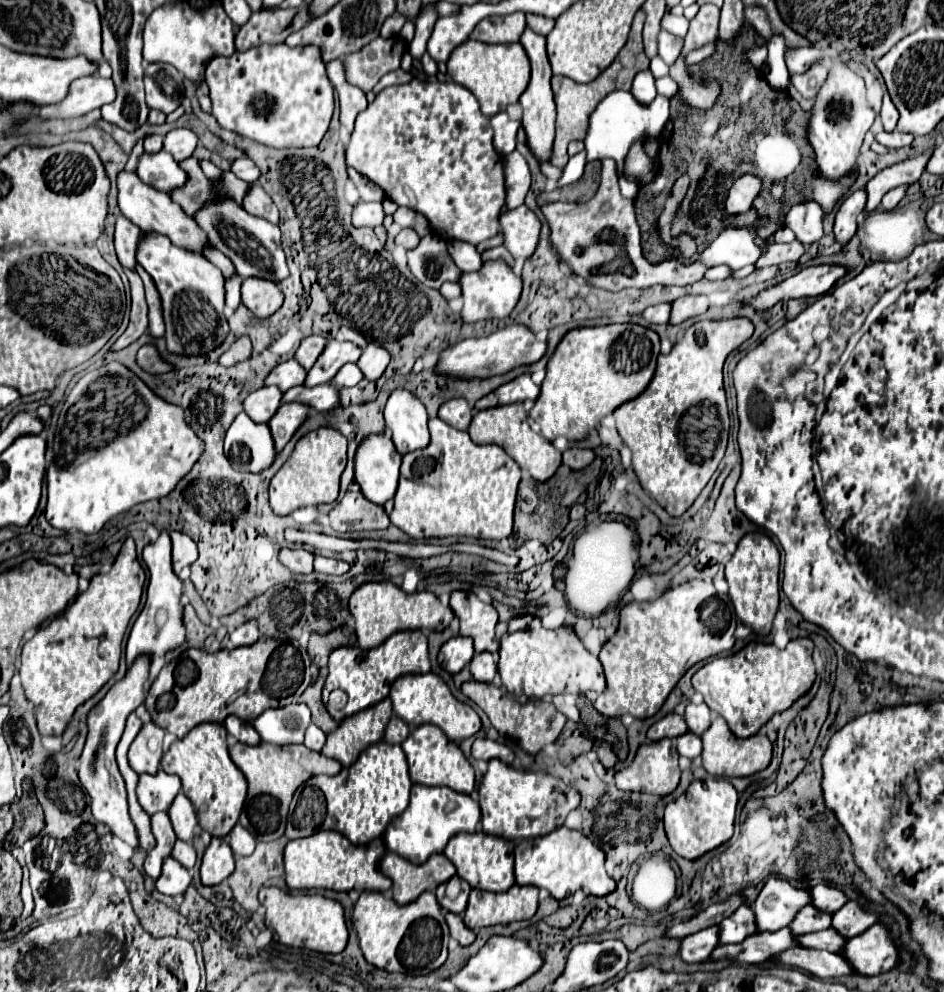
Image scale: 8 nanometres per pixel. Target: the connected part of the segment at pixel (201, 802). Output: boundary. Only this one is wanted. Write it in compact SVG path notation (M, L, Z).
M200 723L184 739L174 741L162 757L162 769L180 777L182 793L192 801L198 825L212 837L226 837L230 833L246 799L246 779L228 755L226 735L220 723Z

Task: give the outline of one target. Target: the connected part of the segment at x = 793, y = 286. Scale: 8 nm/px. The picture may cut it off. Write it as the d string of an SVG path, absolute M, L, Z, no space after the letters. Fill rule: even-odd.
M838 265L806 267L800 273L784 279L782 283L760 291L756 297L744 301L744 305L754 307L756 311L766 311L774 307L778 301L788 301L798 297L820 297L828 293L830 287L844 275L846 275L846 269Z

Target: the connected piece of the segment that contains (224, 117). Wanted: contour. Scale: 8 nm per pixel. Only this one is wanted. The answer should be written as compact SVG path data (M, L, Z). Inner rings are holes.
M262 45L258 49L236 51L232 57L216 57L206 67L206 83L210 87L212 115L216 121L242 137L254 139L262 145L276 149L314 147L328 131L334 111L334 87L326 77L324 61L316 47L288 47L288 45Z

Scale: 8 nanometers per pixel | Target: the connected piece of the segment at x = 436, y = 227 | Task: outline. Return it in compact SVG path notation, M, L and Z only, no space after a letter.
M412 79L410 83L404 83L404 85L396 85L396 87L386 87L382 89L374 103L370 103L362 113L358 113L356 117L356 125L354 125L354 131L352 131L352 139L348 143L348 149L346 149L346 163L350 167L354 167L358 173L366 175L370 181L374 181L376 185L380 185L386 193L388 199L392 199L396 205L404 205L404 207L410 207L418 213L422 213L432 231L442 237L444 241L466 241L466 243L472 243L472 245L478 245L480 241L486 241L490 237L494 237L500 229L498 225L498 217L500 217L500 209L504 207L504 199L506 199L506 191L504 191L504 171L502 171L502 159L500 155L494 151L494 145L492 145L492 127L490 127L490 119L486 115L482 115L480 111L480 105L476 101L476 97L462 85L458 83L440 83L440 81L418 81L418 79Z

